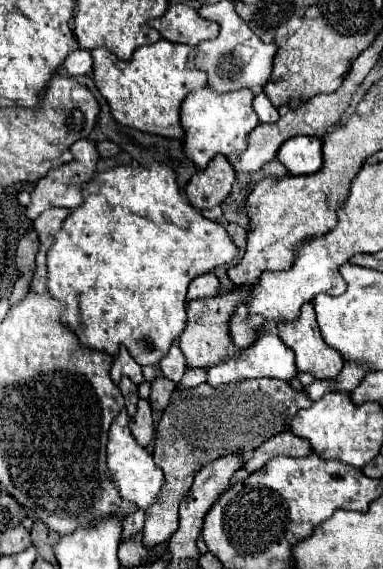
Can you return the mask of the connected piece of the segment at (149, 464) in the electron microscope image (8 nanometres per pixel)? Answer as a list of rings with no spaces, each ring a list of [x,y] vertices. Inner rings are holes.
[[[122,410],[116,418],[116,422],[110,428],[110,440],[108,440],[108,470],[114,474],[114,486],[120,490],[120,496],[124,500],[134,502],[140,510],[146,510],[150,504],[154,504],[162,492],[164,486],[164,474],[162,470],[154,464],[152,454],[140,446],[130,428],[128,428],[128,416],[126,410]]]

